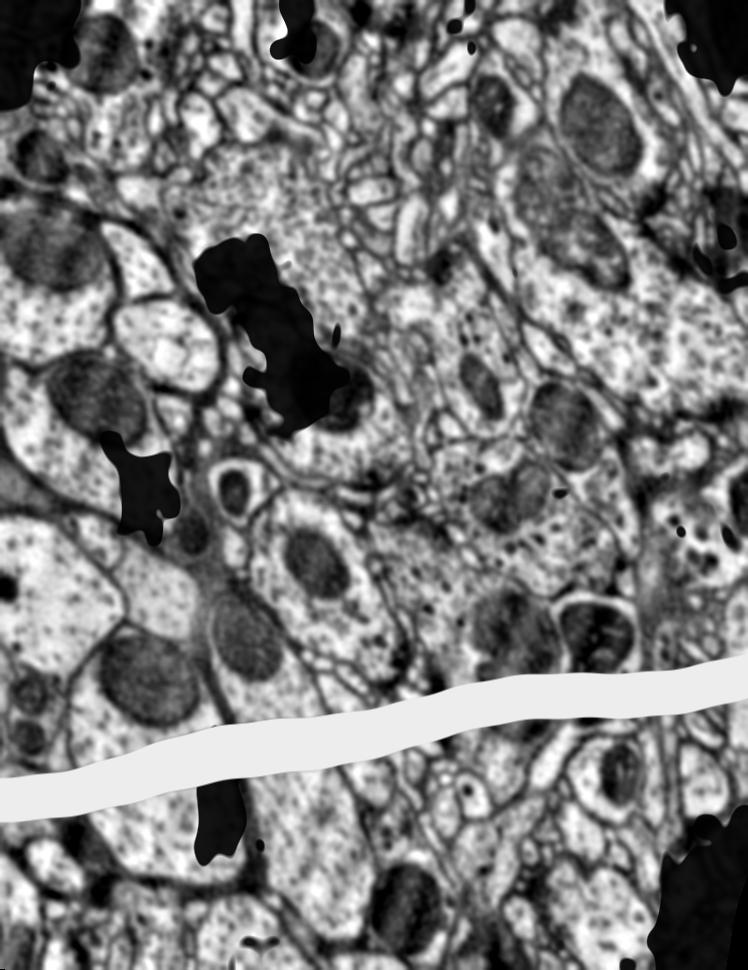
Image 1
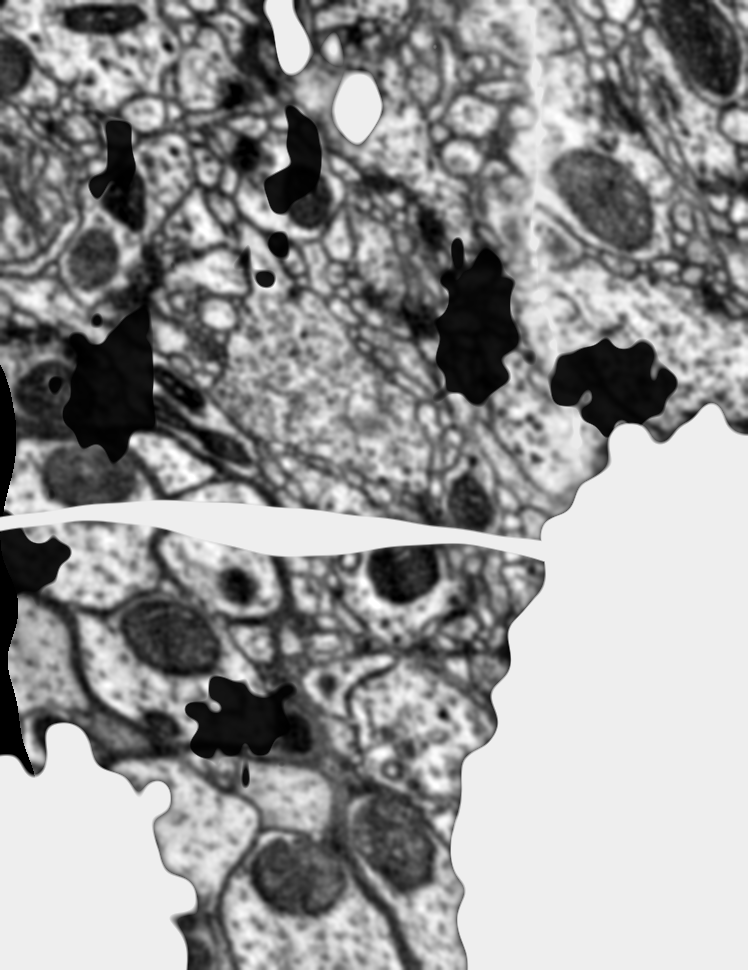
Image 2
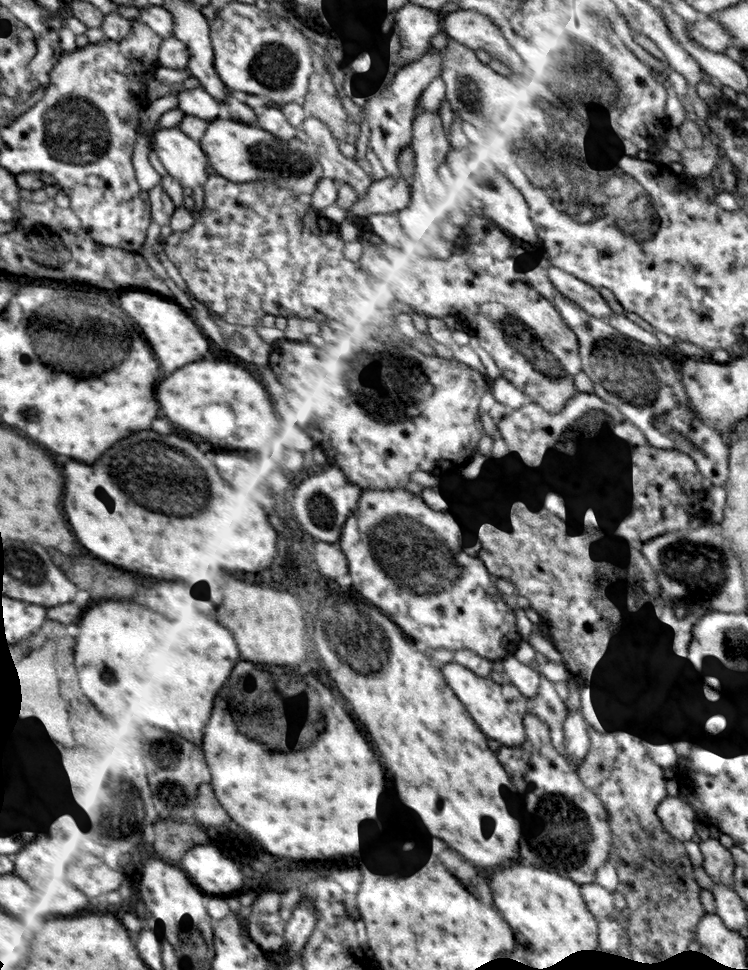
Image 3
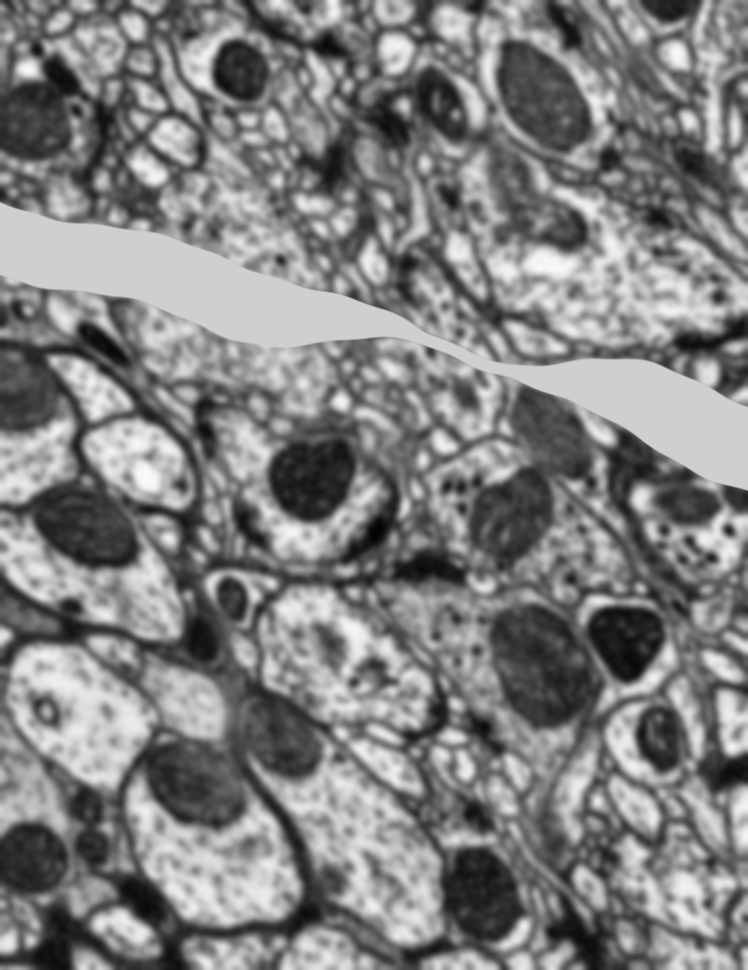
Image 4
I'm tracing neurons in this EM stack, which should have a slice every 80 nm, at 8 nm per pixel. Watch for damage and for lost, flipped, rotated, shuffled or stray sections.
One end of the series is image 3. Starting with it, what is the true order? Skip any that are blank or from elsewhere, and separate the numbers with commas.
3, 1, 4, 2

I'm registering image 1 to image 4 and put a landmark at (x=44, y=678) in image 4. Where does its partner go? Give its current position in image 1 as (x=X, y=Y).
(x=15, y=552)

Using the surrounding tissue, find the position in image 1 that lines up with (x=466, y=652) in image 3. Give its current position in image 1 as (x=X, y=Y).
(x=348, y=670)

